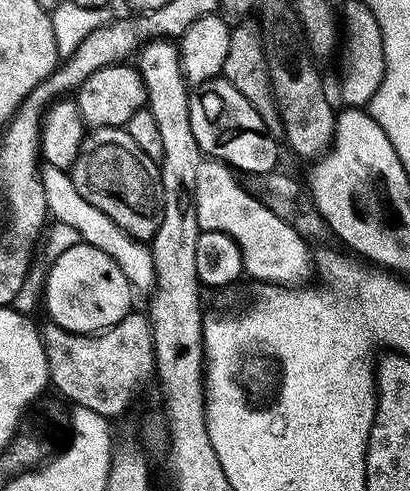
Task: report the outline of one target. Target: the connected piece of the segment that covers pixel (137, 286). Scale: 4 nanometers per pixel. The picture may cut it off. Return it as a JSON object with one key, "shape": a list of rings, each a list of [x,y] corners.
{"shape":[[[47,166],[42,169],[41,175],[48,213],[56,221],[71,226],[82,243],[101,250],[101,254],[109,254],[113,262],[121,266],[121,274],[125,274],[125,278],[136,293],[150,293],[155,287],[155,267],[150,247],[144,241],[135,240],[121,226],[117,226],[108,214],[102,213],[97,207],[81,198],[70,175],[64,169]]]}

